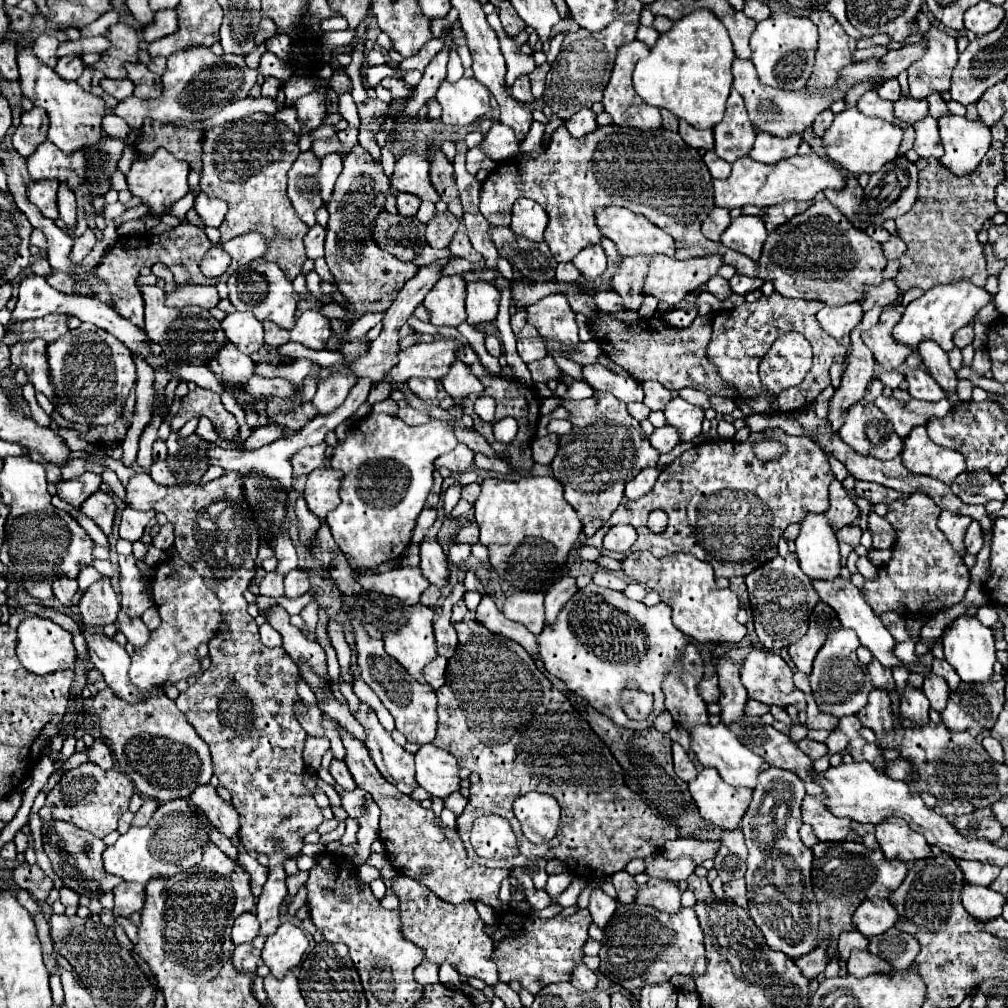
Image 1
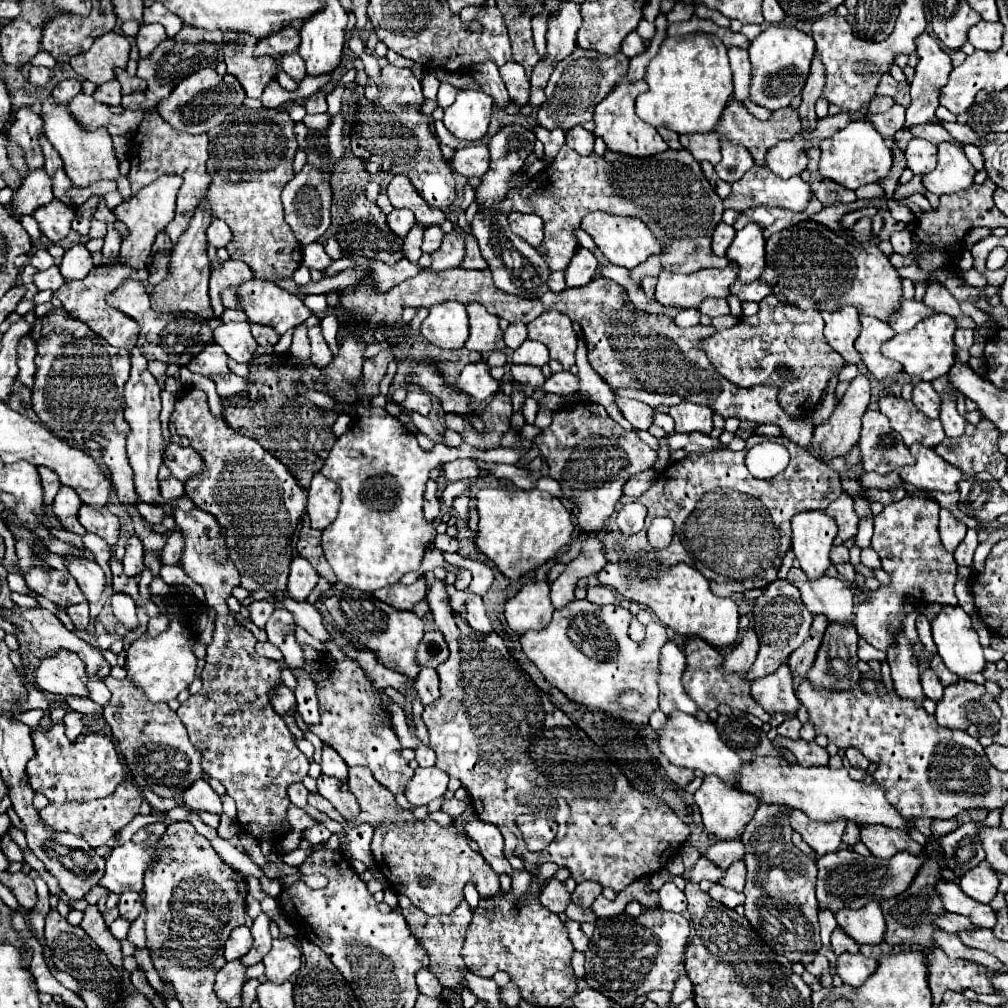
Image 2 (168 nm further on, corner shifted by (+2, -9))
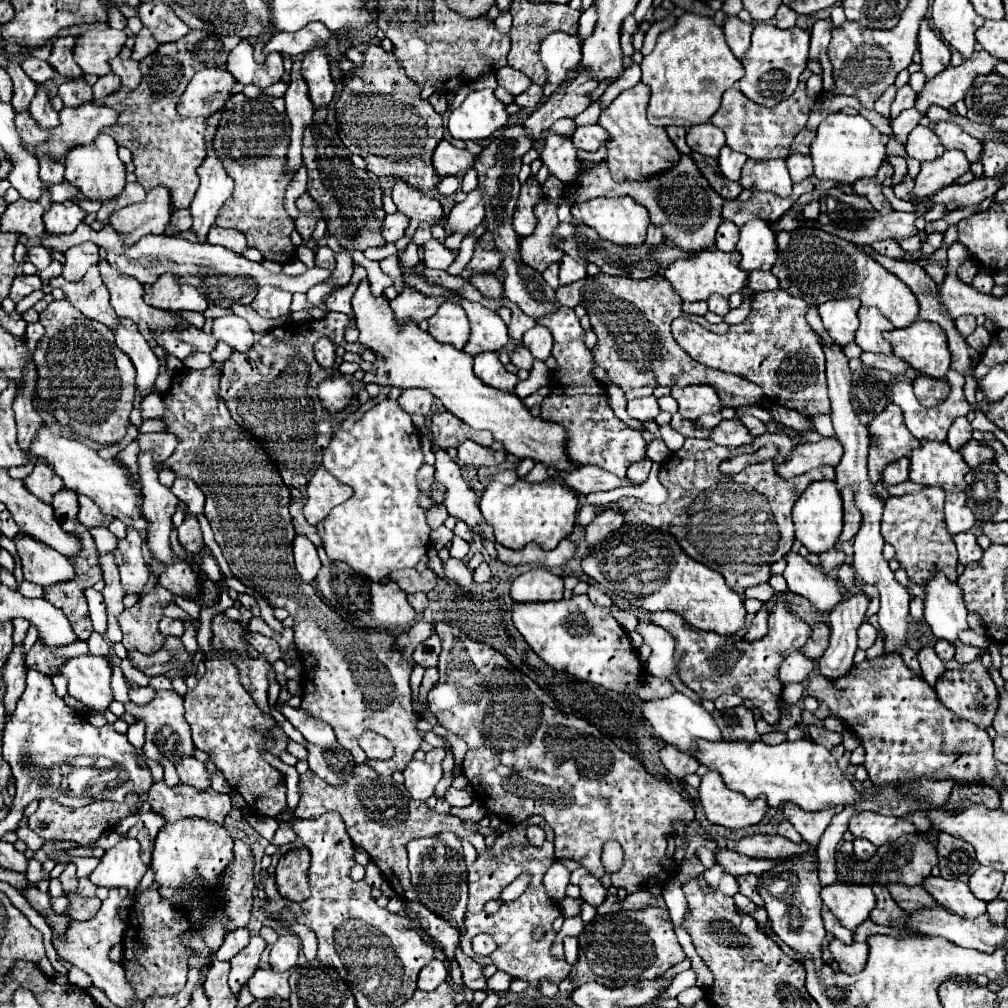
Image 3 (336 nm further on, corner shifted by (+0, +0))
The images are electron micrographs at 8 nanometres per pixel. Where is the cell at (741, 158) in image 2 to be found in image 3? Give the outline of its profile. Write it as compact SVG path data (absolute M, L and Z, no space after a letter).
M723 146L723 148L721 148L719 168L721 168L721 172L723 172L725 178L729 178L729 180L739 180L741 168L745 166L745 162L747 162L747 156L745 156L745 154L735 152L735 150L731 150L729 146Z

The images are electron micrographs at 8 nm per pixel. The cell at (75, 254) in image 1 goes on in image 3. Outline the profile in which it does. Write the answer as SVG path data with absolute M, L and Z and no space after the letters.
M83 242L65 252L63 276L67 280L81 280L91 264L99 262L99 248L93 242Z

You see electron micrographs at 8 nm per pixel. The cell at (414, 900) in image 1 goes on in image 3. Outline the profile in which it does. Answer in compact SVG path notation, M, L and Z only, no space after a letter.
M407 900L405 906L417 914L421 928L443 946L443 954L445 960L453 960L455 958L455 950L459 946L459 928L453 926L449 920L433 914L427 906L421 906L421 902L415 900Z

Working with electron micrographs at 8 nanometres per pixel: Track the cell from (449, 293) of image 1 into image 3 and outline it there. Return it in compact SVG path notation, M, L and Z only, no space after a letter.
M443 302L433 314L429 322L429 334L441 342L441 344L451 344L457 350L463 350L465 342L469 340L469 322L465 318L465 310L455 304L455 302Z

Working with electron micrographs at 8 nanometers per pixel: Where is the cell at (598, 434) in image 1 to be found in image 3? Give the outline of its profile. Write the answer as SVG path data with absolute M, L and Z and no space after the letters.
M567 306L557 308L553 314L545 314L545 318L537 318L539 326L549 328L553 334L553 356L557 360L555 370L555 386L551 388L551 394L541 404L541 418L545 422L561 424L567 432L567 458L577 466L595 464L603 470L609 470L617 474L619 478L625 478L625 470L629 464L647 458L645 454L645 438L641 432L631 430L625 426L611 410L607 394L603 384L591 374L593 354L589 348L585 348L585 332L579 324L579 318L575 312Z

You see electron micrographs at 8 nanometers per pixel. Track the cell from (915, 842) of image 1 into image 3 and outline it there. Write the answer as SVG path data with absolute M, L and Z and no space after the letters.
M861 812L849 820L849 830L855 838L867 838L875 846L887 846L901 836L915 834L915 824L903 818L889 818L877 812Z

